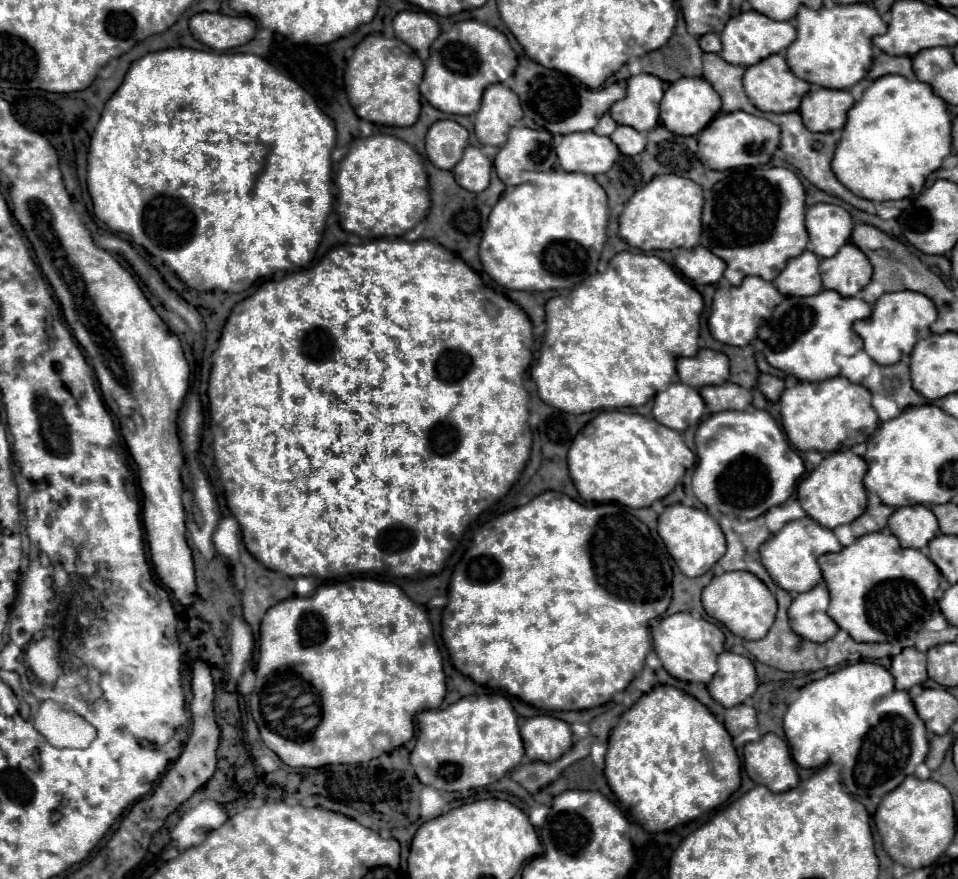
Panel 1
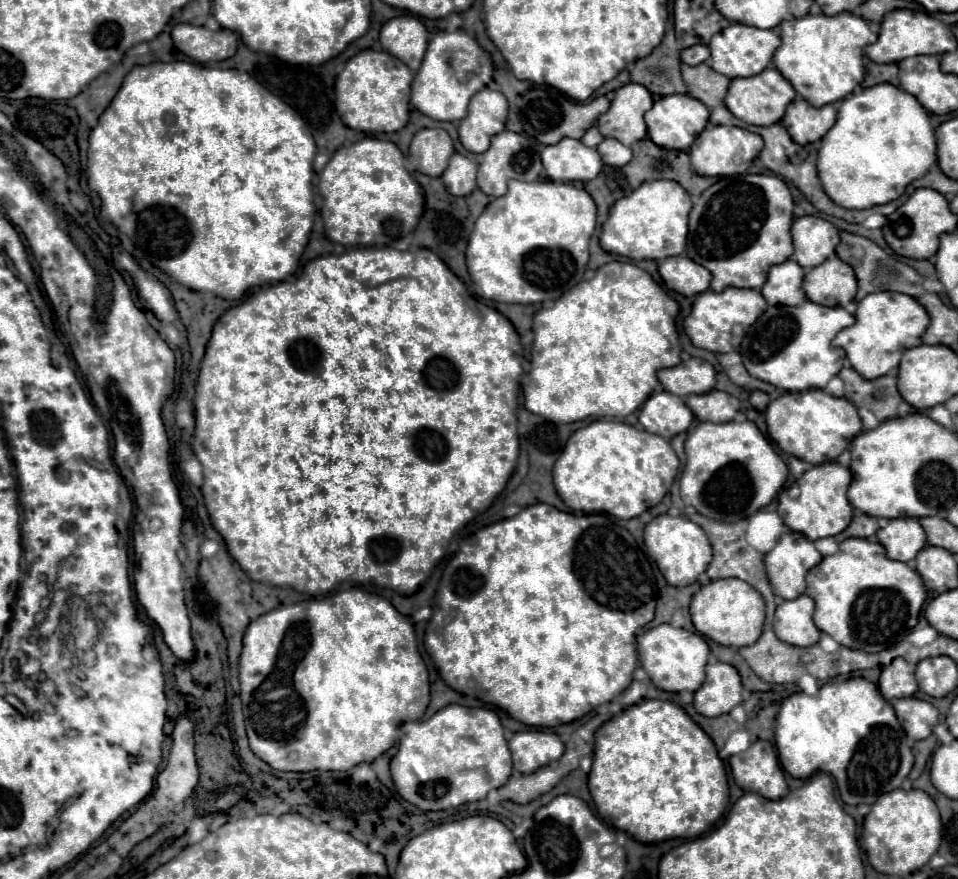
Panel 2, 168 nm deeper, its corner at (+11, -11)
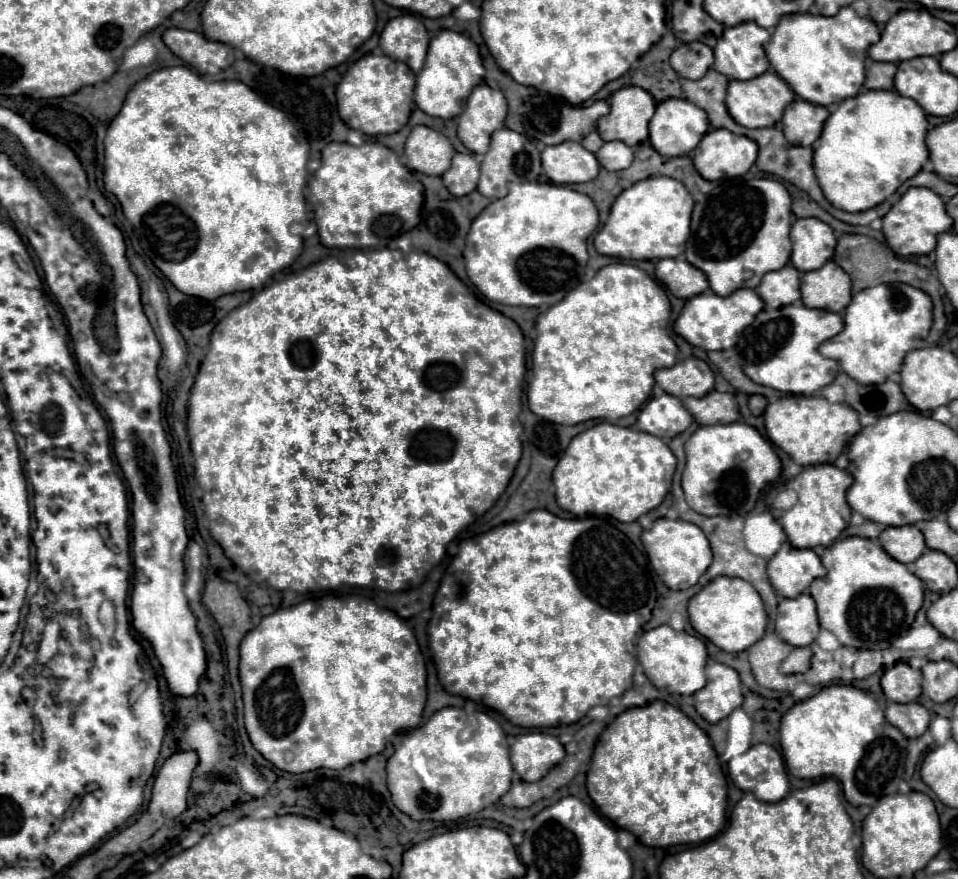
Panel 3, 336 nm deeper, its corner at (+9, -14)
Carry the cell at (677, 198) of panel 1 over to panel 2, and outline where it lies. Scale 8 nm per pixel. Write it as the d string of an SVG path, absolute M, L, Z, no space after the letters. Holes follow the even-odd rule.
M646 181L628 197L614 203L608 221L602 225L600 245L608 253L630 257L634 261L680 255L686 247L690 209L690 195L676 181Z

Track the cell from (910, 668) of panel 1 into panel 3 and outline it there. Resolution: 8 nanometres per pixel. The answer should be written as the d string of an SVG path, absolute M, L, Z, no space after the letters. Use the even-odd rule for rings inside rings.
M898 662L884 672L882 690L890 702L914 702L922 694L922 672L912 670L906 662Z

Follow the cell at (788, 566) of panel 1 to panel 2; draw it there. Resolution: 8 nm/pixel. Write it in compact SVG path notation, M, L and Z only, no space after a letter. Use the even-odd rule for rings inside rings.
M786 531L776 547L764 555L766 575L774 595L796 599L806 589L806 573L822 561L814 543L802 533Z

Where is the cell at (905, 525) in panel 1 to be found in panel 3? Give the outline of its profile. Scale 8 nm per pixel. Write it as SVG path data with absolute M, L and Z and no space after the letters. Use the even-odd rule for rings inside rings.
M898 526L898 528L886 528L878 536L882 548L898 562L910 564L914 562L924 550L926 542L922 538L922 532L916 526Z

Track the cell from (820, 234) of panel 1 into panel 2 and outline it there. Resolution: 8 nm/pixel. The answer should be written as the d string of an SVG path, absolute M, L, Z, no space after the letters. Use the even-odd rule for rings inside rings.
M798 217L792 225L792 241L796 249L794 261L804 269L810 269L834 255L840 237L838 229L826 219Z

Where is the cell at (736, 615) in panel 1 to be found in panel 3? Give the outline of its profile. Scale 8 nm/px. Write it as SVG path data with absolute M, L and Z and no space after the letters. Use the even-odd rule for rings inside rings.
M728 576L714 578L696 596L692 596L688 604L688 614L692 628L726 652L742 652L758 642L764 636L768 624L764 602L760 594L752 588L752 584L742 578Z

